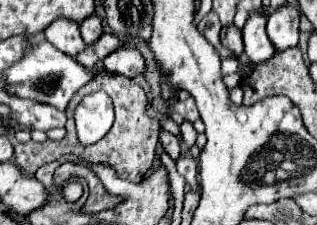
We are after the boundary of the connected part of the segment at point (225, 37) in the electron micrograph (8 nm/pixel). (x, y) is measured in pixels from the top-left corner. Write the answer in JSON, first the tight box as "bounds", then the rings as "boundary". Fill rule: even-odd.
{"bounds":[220,26,244,54],"boundary":[[[224,26],[220,32],[220,42],[232,50],[234,54],[242,54],[244,52],[244,44],[242,44],[242,34],[236,26]]]}

